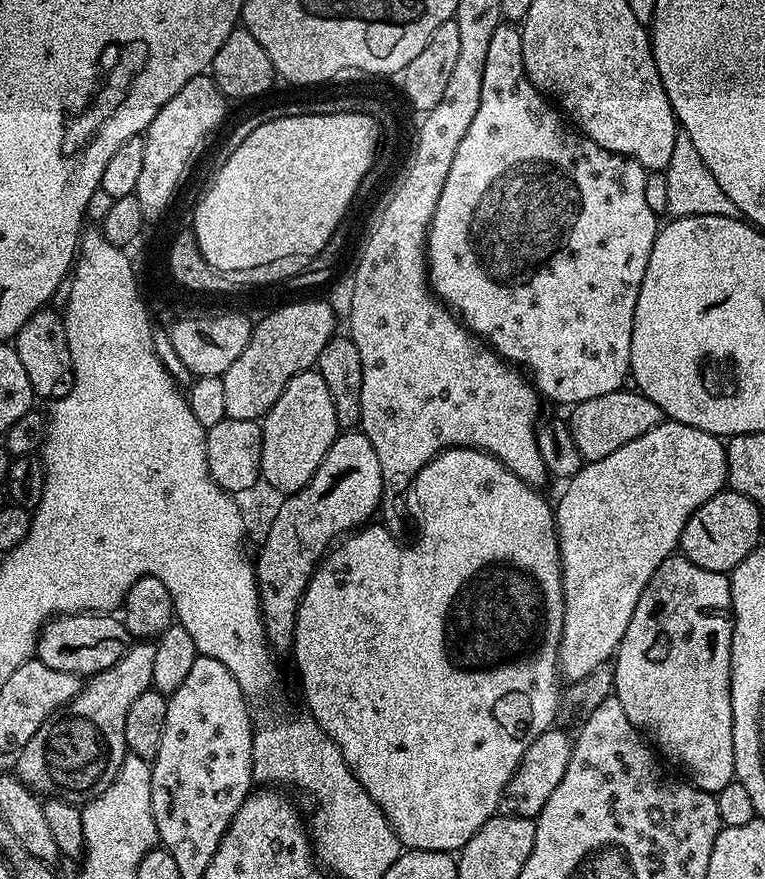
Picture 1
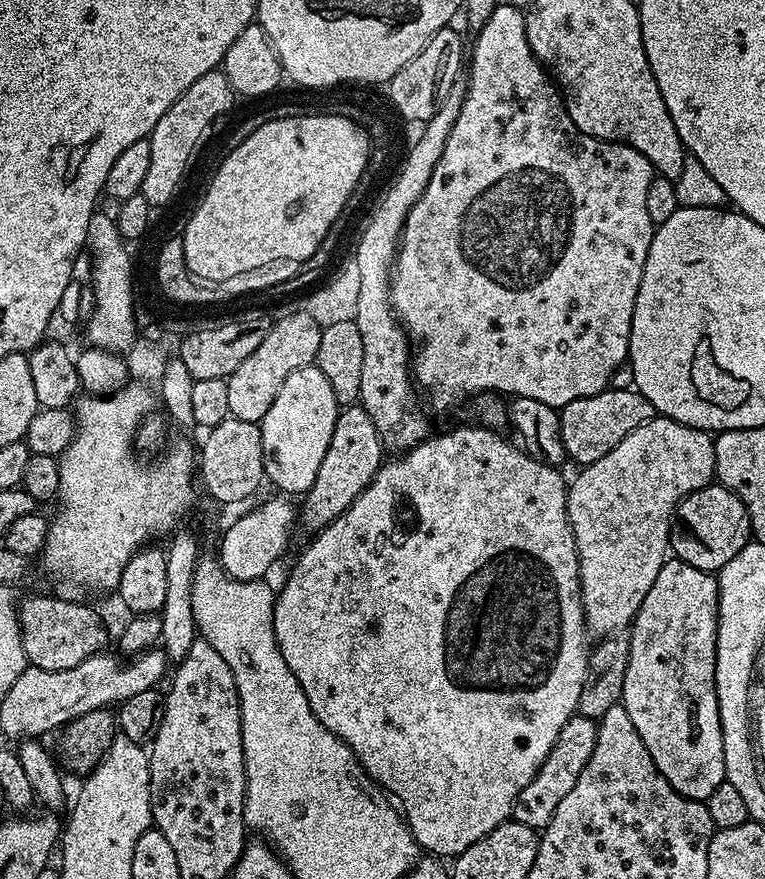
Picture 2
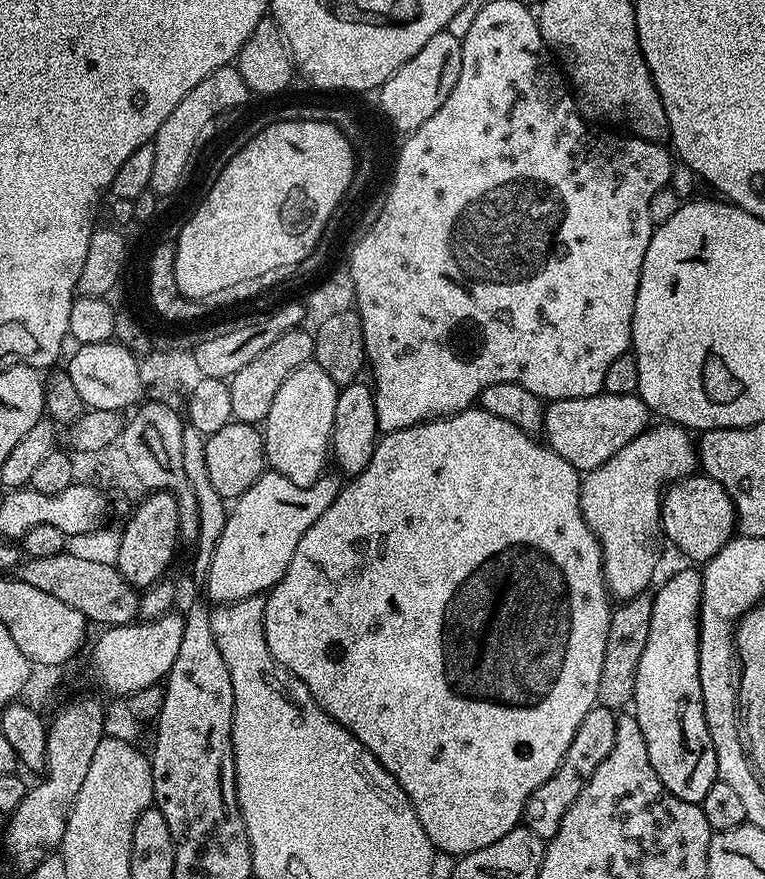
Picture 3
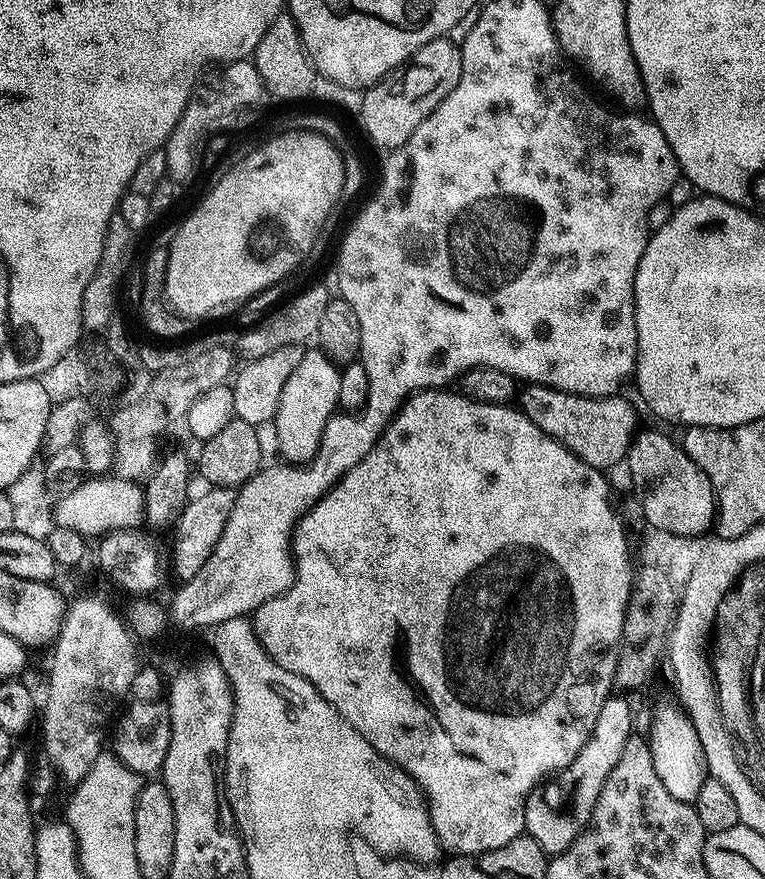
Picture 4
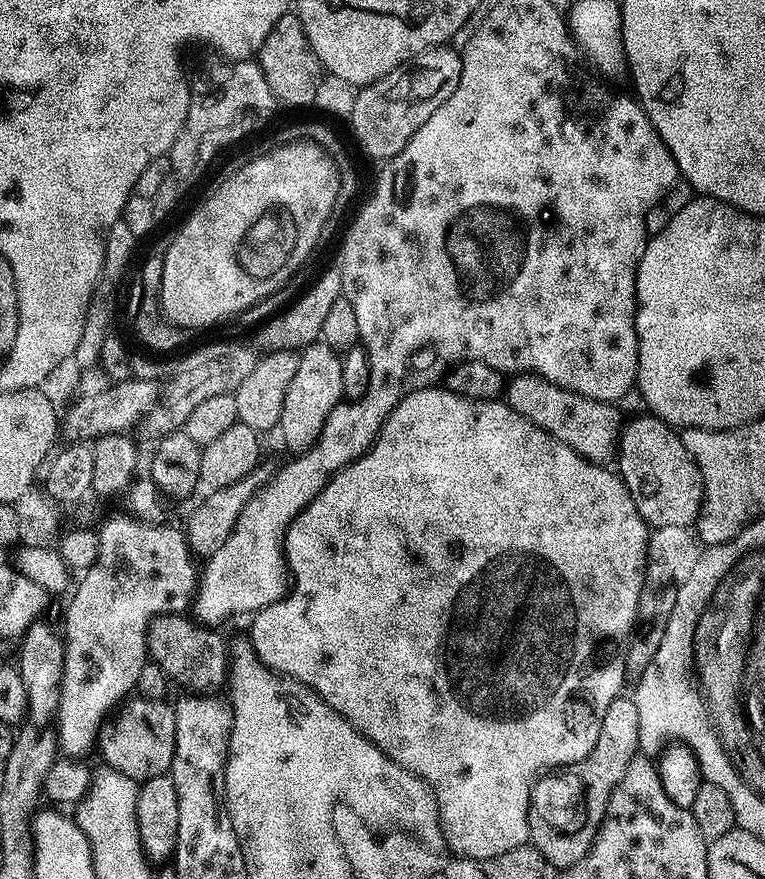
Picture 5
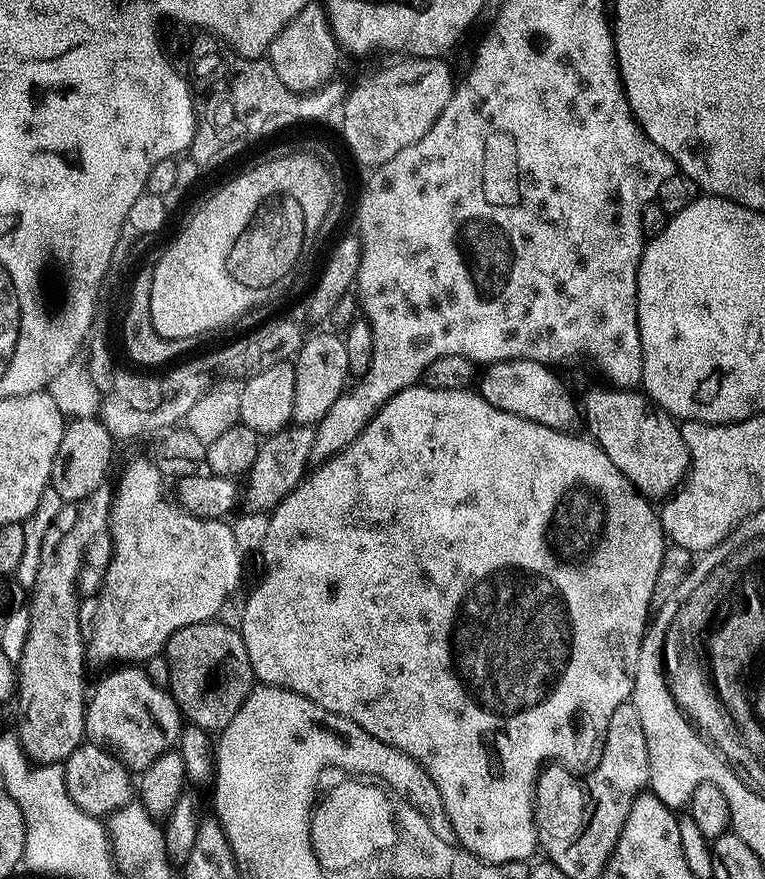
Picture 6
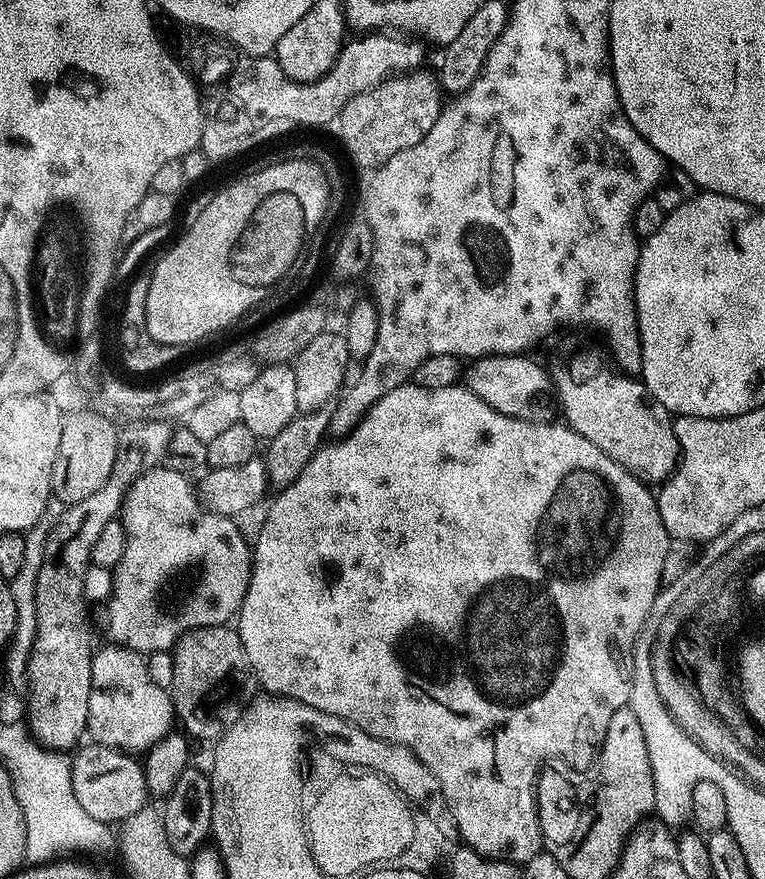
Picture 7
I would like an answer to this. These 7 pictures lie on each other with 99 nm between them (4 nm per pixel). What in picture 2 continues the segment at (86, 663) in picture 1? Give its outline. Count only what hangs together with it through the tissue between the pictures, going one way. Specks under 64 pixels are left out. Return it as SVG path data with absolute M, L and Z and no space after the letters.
M28 596L19 601L20 637L24 659L31 667L42 670L70 670L86 658L103 653L108 632L104 620L88 604L59 600L56 596Z

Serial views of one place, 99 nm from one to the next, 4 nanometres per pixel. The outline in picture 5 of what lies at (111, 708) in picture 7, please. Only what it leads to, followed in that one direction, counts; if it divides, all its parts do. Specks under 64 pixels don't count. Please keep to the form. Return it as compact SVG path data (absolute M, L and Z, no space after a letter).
M141 696L133 698L102 721L96 748L109 767L132 780L143 782L150 777L165 775L171 769L176 741L176 712L173 705L164 700L147 700Z

